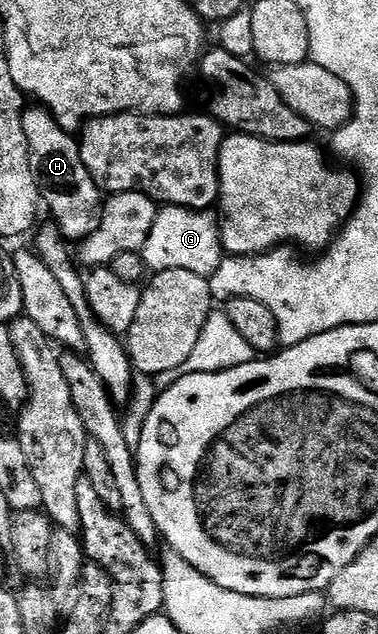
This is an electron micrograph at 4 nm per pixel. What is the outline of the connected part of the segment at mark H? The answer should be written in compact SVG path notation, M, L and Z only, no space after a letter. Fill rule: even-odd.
M32 105L29 111L27 108L23 112L22 133L28 142L30 173L40 190L43 206L52 210L51 218L65 240L87 239L100 218L102 192L82 161L77 136L64 131L52 114L40 105Z

